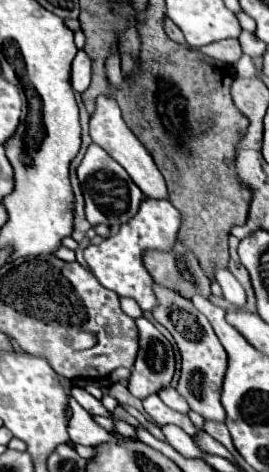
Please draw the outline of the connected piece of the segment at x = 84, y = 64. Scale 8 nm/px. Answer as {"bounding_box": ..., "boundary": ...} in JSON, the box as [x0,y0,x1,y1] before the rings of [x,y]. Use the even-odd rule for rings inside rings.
{"bounding_box":[70,51,92,93],"boundary":[[[78,51],[78,55],[72,61],[72,71],[70,71],[70,83],[72,89],[78,93],[84,93],[90,85],[90,75],[92,75],[92,61],[84,51]]]}

